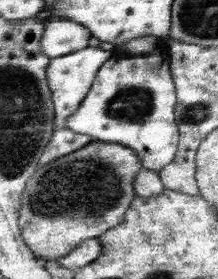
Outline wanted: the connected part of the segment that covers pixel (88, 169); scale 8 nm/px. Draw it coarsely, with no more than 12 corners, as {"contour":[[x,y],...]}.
{"contour":[[94,140],[39,167],[21,232],[58,261],[118,227],[144,168]]}

